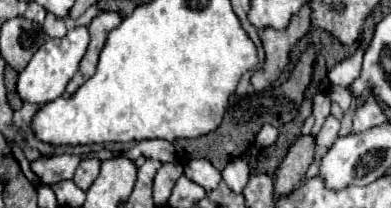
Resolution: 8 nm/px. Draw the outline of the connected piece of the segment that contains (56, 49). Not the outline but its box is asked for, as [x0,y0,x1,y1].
[18,27,90,105]

